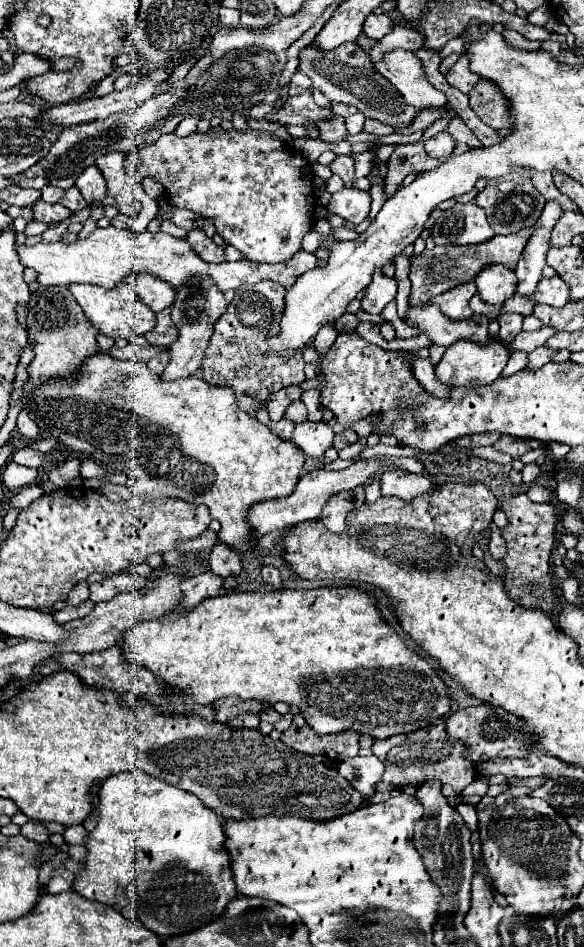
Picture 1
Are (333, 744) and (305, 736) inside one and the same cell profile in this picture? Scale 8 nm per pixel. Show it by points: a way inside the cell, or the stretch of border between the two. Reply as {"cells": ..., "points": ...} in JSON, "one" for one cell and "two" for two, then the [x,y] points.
{"cells":"one","points":[[318,745]]}

